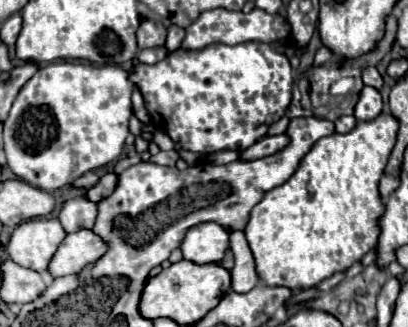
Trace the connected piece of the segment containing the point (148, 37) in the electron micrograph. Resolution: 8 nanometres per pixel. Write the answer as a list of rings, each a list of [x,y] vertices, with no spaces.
[[[143,19],[141,27],[137,31],[137,41],[139,41],[139,49],[163,47],[165,41],[167,41],[167,29],[163,27],[161,21]]]

